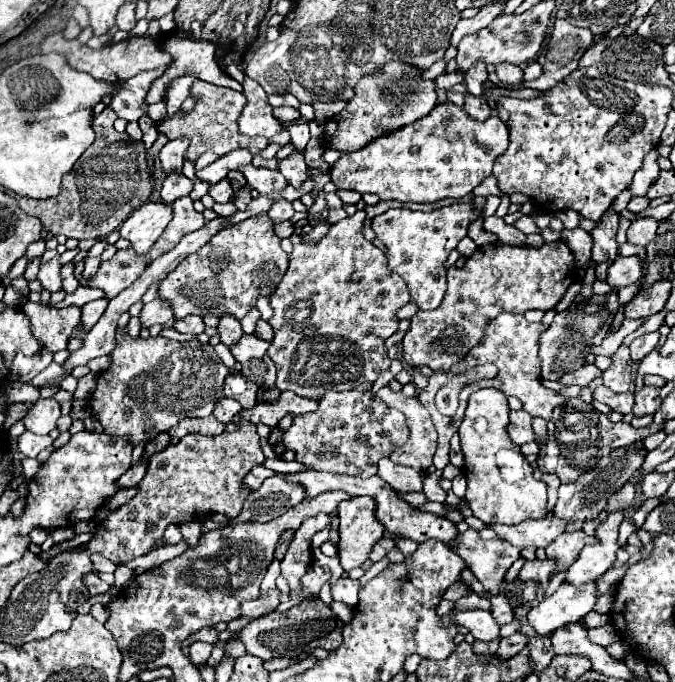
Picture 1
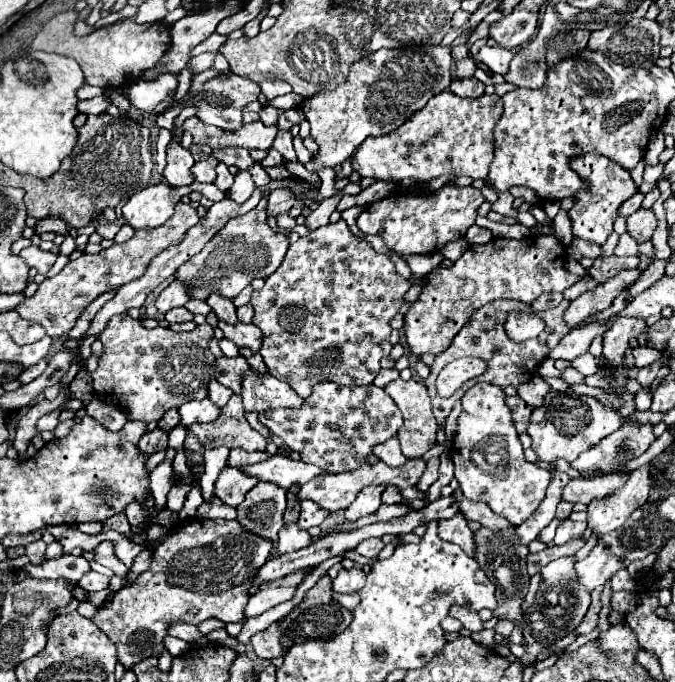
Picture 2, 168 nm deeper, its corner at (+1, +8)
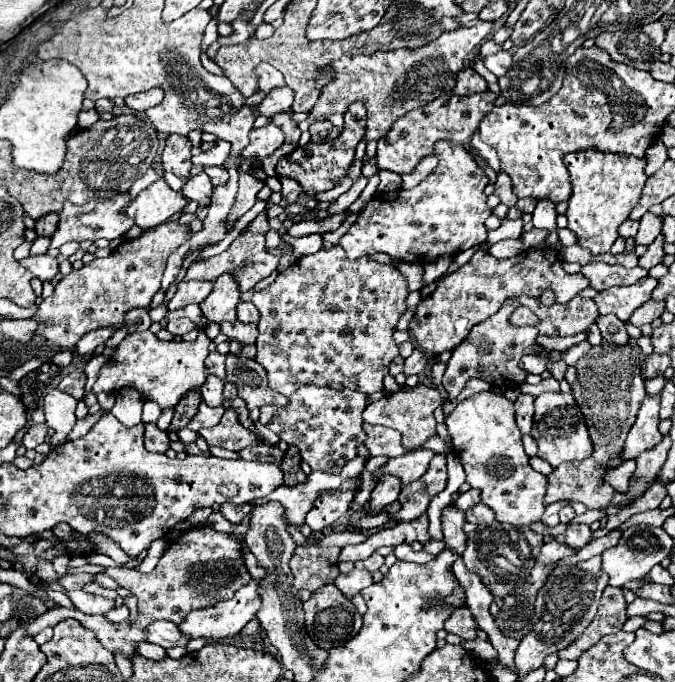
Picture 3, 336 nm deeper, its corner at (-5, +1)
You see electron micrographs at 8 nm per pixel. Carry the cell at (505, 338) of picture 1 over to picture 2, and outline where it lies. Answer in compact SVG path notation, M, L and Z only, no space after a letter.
M494 300L494 302L486 304L486 306L482 306L480 310L476 310L476 312L470 316L468 324L456 334L456 338L452 340L450 348L436 356L436 360L434 360L434 364L432 364L432 374L426 378L426 386L428 386L428 392L430 392L432 404L434 404L436 422L438 422L438 424L444 424L444 420L446 420L446 416L450 414L454 402L462 396L462 394L450 396L450 398L440 398L440 396L438 396L436 378L438 378L440 370L442 370L446 364L450 364L452 360L458 360L458 358L462 358L462 356L476 356L476 358L482 358L482 360L488 364L486 372L478 378L478 382L490 382L490 384L496 384L496 386L500 386L500 388L504 388L504 386L520 386L522 382L528 382L528 380L536 374L536 368L538 368L538 364L546 358L548 350L552 350L552 348L572 330L572 328L568 328L568 324L564 324L564 312L566 312L568 304L570 304L570 300L562 300L560 306L540 312L538 316L546 320L546 330L544 330L538 338L532 338L532 340L526 340L526 342L520 342L520 344L512 342L512 340L506 336L506 332L504 332L504 322L506 322L506 316L508 316L510 310L528 312L530 306L522 304L520 300Z

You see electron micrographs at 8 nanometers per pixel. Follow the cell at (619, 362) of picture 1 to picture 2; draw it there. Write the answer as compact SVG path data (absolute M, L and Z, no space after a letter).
M634 316L618 318L608 328L608 332L604 334L604 352L602 352L602 356L612 366L620 368L622 362L624 362L624 354L628 350L628 340L642 334L642 332L648 332L648 324L644 320L634 318Z

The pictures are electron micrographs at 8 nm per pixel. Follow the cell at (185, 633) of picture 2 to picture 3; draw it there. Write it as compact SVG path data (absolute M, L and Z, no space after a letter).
M158 621L158 623L152 623L148 627L148 637L146 641L150 643L156 643L156 645L162 645L164 649L170 649L174 645L186 645L190 641L188 635L184 635L178 625L170 623L170 621Z

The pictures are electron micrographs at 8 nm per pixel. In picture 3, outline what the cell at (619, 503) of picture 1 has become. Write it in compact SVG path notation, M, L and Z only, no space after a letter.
M558 501L558 503L548 505L548 507L546 507L546 511L544 511L544 515L542 515L542 523L550 525L550 527L558 525L558 523L560 523L558 513L560 513L560 509L562 509L562 507L566 507L566 505L570 505L570 501Z

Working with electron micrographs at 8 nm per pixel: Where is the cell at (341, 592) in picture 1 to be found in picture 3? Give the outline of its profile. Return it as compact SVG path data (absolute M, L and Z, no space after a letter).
M352 569L348 575L338 575L334 585L344 593L346 599L352 599L356 593L372 585L372 575L366 569Z

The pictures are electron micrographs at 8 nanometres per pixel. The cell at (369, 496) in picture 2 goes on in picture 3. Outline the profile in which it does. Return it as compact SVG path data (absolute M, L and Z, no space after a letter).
M382 477L368 499L368 515L378 515L390 503L398 499L400 479L398 477Z

